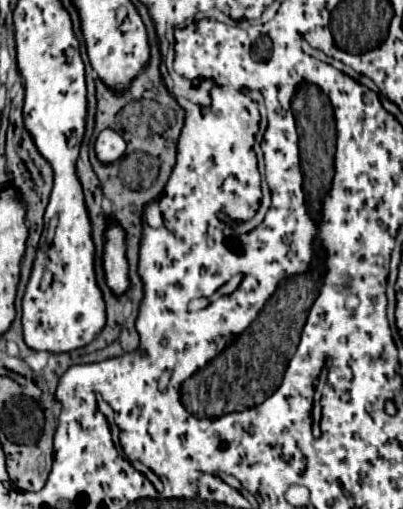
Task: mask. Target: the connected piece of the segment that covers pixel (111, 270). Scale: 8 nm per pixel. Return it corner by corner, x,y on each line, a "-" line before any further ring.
111,223
105,233
103,265
105,265
107,285
113,289
113,293
117,295
125,293
129,287
127,259
125,259
125,231
117,223

